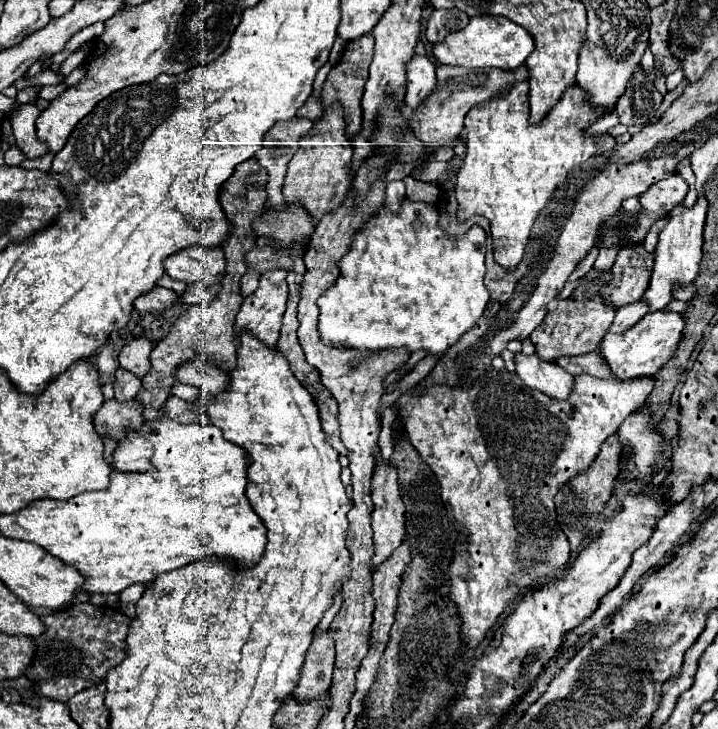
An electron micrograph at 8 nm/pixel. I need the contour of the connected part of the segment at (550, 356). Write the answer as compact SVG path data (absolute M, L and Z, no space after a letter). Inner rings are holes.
M603 273L597 281L591 285L579 285L573 295L565 301L559 303L559 307L551 313L545 315L543 323L533 331L531 341L535 345L535 353L543 361L553 361L563 355L585 355L589 351L595 351L607 333L607 329L613 323L615 317L615 307L605 305L599 297L599 289L611 279L611 273Z

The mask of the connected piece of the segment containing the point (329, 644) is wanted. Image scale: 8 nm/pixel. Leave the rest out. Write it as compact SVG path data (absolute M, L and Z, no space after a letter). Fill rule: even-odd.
M313 633L313 643L305 653L305 663L301 667L301 675L293 695L297 699L315 699L323 695L331 683L335 661L333 639L327 633Z

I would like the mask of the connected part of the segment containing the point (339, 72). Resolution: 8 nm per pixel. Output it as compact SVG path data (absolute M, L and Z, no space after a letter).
M367 33L359 39L347 41L339 63L329 71L327 81L323 83L323 91L321 91L323 107L329 107L335 99L341 99L341 103L343 103L345 121L347 121L347 137L353 137L353 135L357 135L357 131L361 131L361 121L363 121L361 119L361 97L363 97L371 59L373 59L373 35Z

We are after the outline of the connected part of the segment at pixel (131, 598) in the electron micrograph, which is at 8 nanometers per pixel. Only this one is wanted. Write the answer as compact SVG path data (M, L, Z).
M131 585L131 587L127 587L127 589L123 589L121 593L119 593L119 601L123 601L123 603L137 603L139 601L139 597L143 595L143 591L145 591L145 585Z

